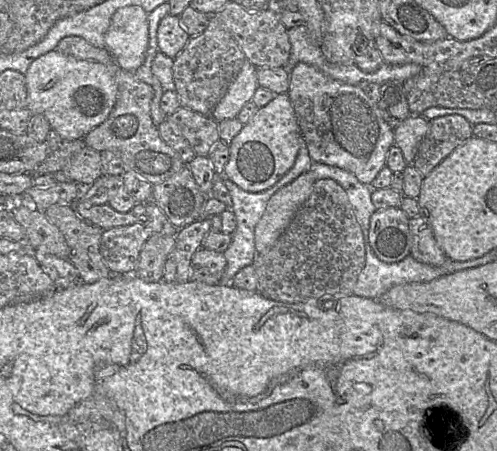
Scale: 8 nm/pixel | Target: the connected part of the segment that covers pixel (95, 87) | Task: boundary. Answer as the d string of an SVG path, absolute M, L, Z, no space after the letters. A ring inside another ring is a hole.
M56 50L36 58L25 73L27 108L42 114L52 130L64 139L82 138L105 121L112 111L118 87L113 71L106 65L79 60Z

